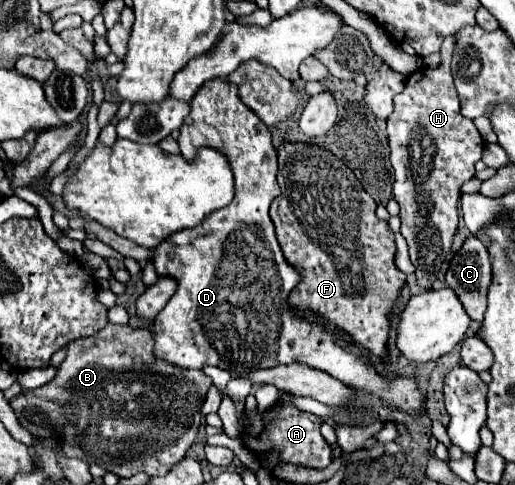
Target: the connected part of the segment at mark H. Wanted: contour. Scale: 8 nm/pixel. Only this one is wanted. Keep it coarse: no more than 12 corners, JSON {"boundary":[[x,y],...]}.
{"boundary":[[417,69],[387,119],[393,197],[431,289],[483,139],[451,75]]}

